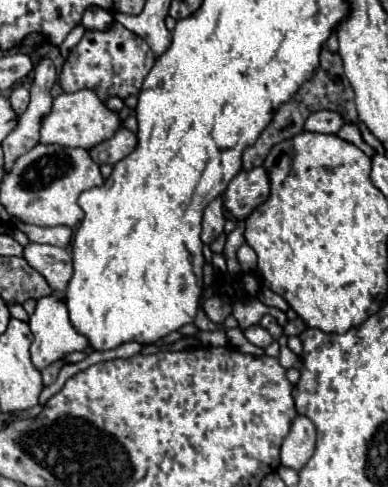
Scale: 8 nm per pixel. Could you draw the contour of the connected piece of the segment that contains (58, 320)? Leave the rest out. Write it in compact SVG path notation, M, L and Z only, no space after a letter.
M50 295L50 297L42 297L36 305L36 311L34 315L30 315L30 329L34 333L34 341L32 341L32 347L30 347L30 353L32 353L32 363L38 371L42 371L44 367L48 367L50 363L58 361L60 357L72 353L72 351L86 351L90 347L90 341L80 335L70 319L68 319L68 309L66 305L60 301L58 295Z

